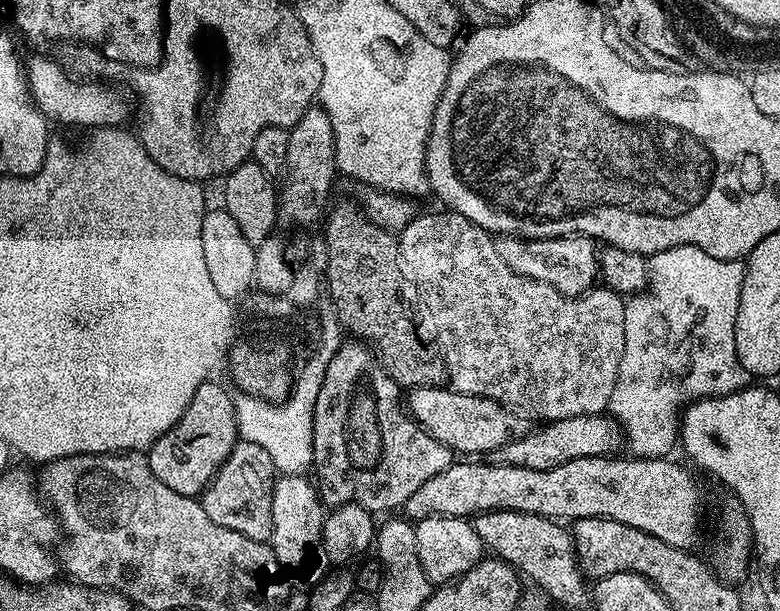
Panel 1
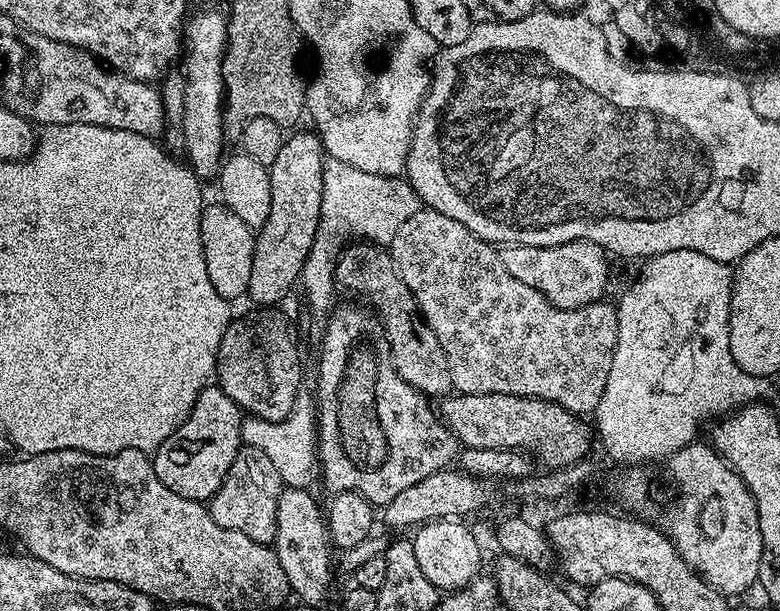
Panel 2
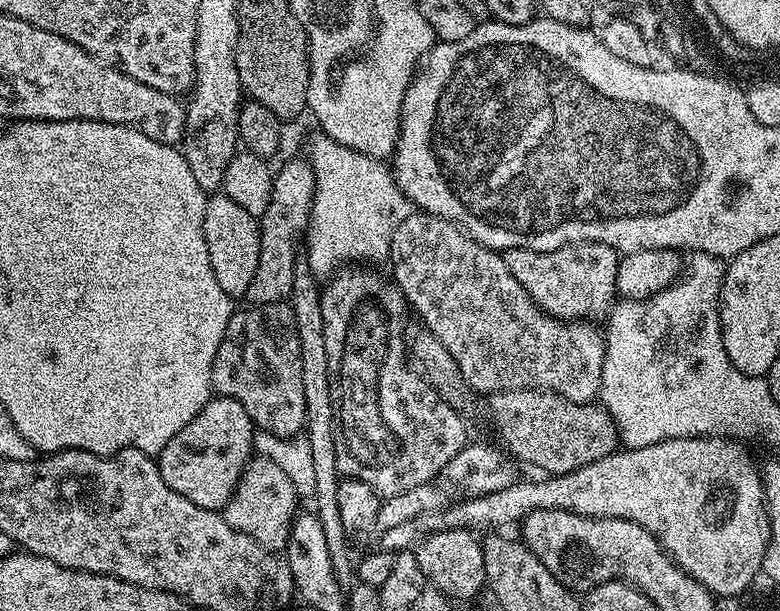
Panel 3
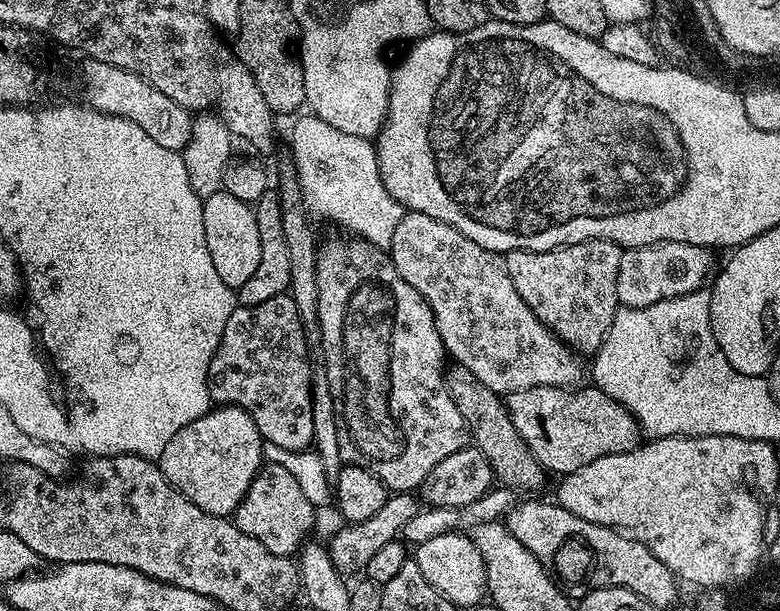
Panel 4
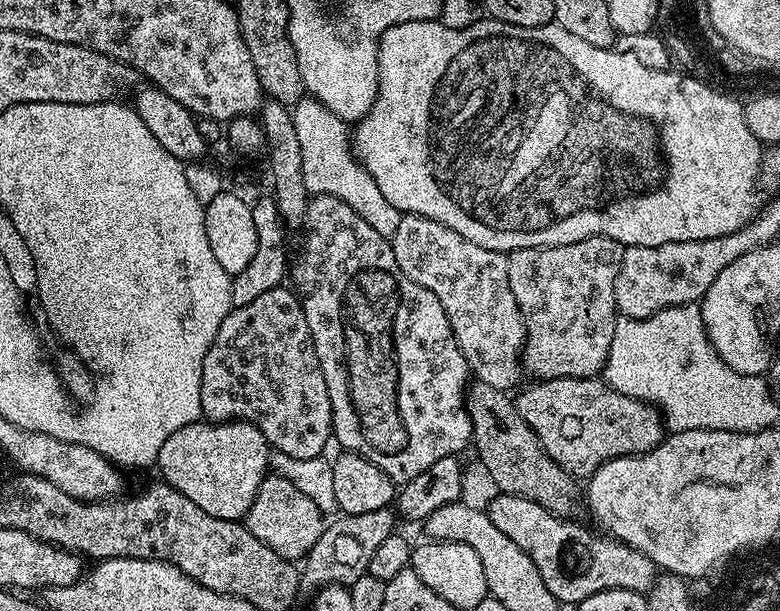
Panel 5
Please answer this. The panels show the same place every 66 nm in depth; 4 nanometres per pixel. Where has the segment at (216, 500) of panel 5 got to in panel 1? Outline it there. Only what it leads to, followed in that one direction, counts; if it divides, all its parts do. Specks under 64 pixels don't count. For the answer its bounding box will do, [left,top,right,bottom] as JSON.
[146,378,238,497]

